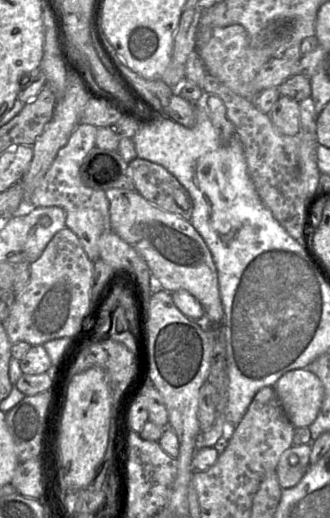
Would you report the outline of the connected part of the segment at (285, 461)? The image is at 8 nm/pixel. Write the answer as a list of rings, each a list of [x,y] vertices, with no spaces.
[[[311,444],[291,446],[285,450],[277,464],[276,474],[282,489],[294,487],[310,467]]]

